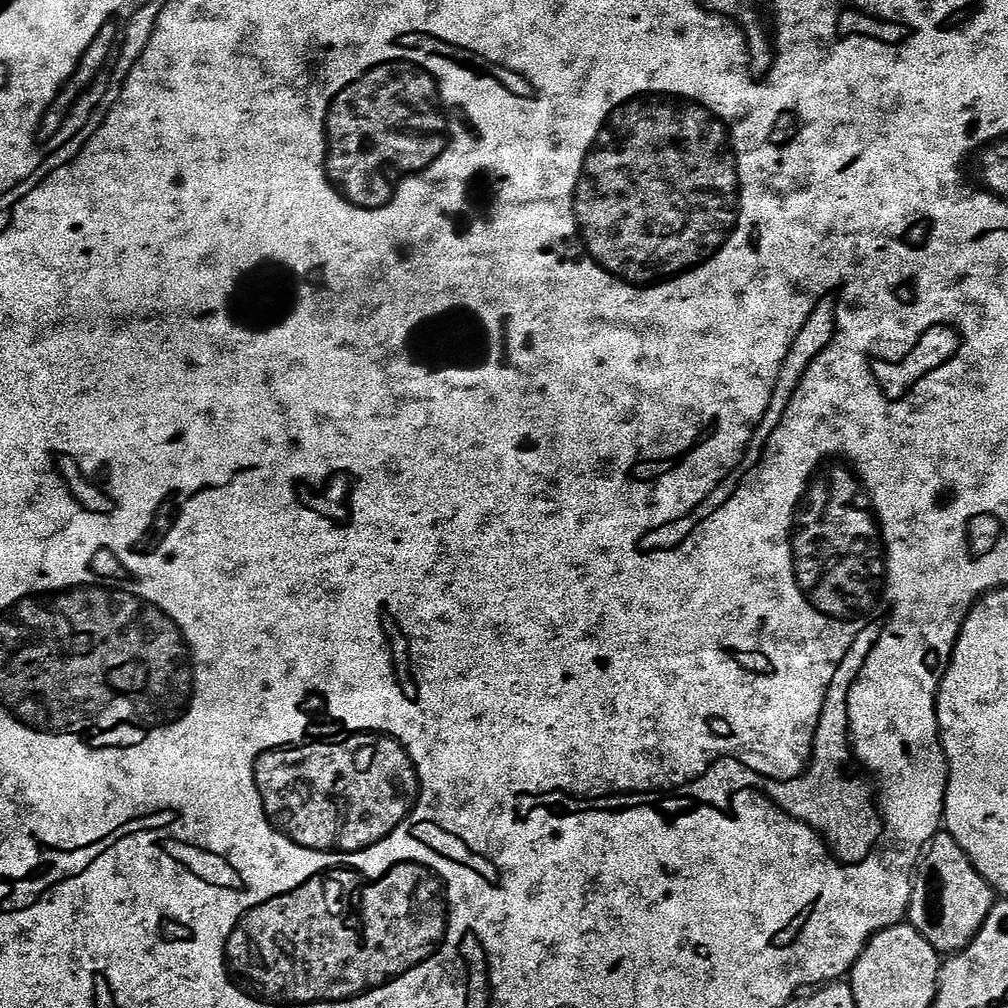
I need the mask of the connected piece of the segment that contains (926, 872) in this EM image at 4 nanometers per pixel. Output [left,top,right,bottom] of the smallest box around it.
[907,830,994,954]

